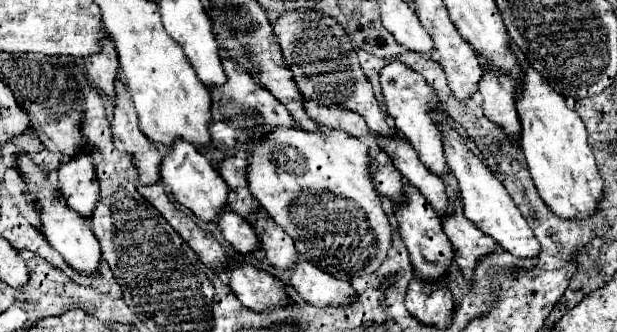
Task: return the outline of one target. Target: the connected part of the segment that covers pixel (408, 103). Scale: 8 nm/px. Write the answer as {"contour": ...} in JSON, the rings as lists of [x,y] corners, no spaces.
{"contour":[[[394,59],[380,69],[380,87],[382,87],[382,93],[384,93],[388,115],[394,117],[398,133],[412,143],[420,161],[424,161],[424,165],[428,165],[428,169],[436,175],[448,173],[438,125],[428,115],[430,109],[438,107],[438,99],[436,99],[436,93],[432,91],[432,87],[422,79],[422,75],[412,71],[400,59]]]}

